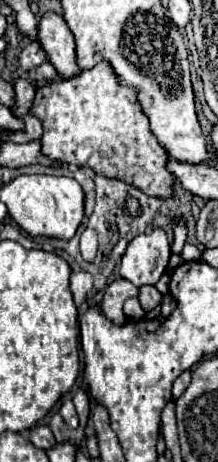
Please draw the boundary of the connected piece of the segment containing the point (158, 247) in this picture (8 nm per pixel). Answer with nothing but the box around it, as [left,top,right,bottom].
[121,229,171,287]

